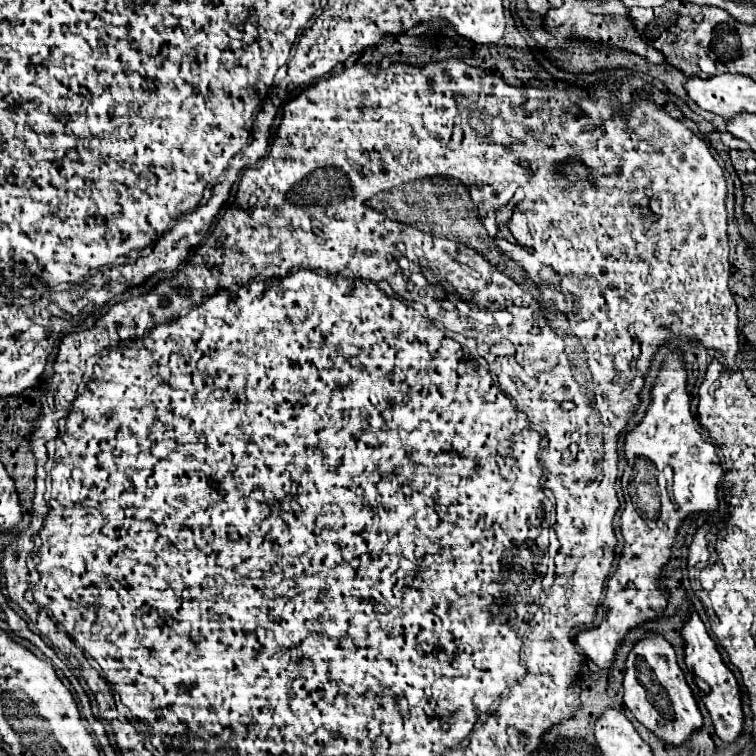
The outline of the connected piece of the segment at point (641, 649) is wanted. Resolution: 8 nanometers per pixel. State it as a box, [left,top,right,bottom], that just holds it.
[623,634,703,746]

